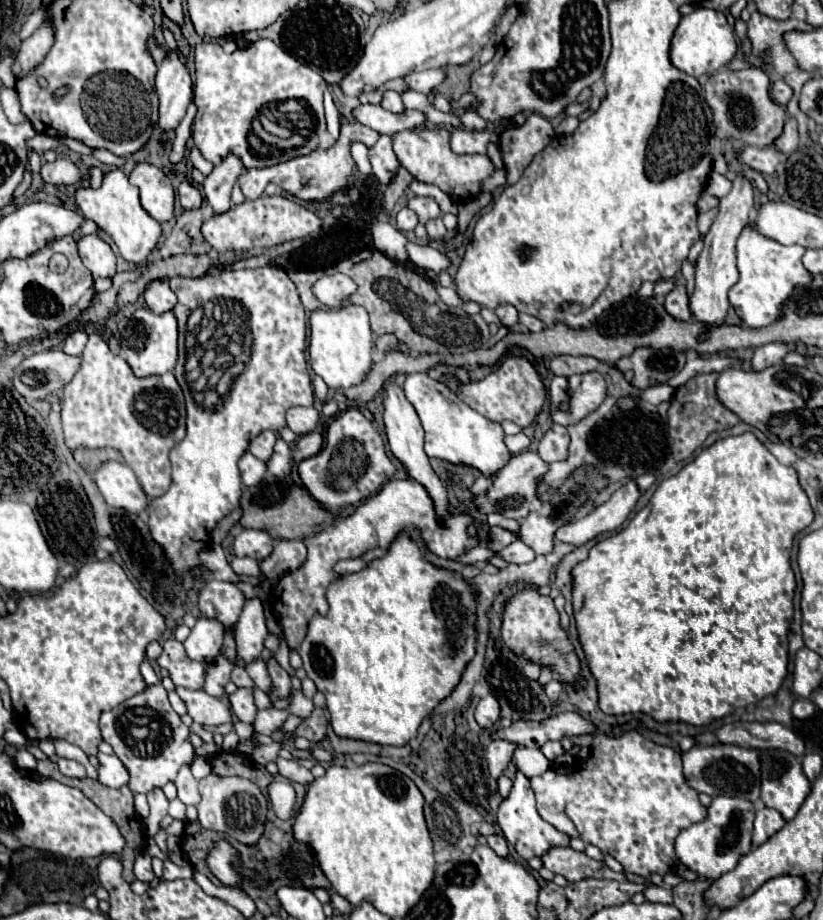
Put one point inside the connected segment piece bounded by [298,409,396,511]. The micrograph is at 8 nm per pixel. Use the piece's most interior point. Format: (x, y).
(353, 465)

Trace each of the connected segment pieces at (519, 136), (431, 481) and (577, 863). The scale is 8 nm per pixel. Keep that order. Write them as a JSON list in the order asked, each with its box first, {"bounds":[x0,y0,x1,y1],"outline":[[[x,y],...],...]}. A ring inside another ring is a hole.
[{"bounds":[500,115,554,185],"outline":[[[528,115],[526,123],[520,127],[512,127],[502,133],[500,137],[500,149],[502,159],[508,169],[508,185],[516,183],[524,169],[530,165],[536,153],[540,153],[550,139],[554,139],[552,125],[542,115]]]},{"bounds":[384,379,450,523],"outline":[[[390,379],[386,385],[384,385],[384,391],[386,391],[386,399],[384,399],[384,423],[386,423],[386,435],[388,435],[388,445],[390,445],[390,451],[392,455],[404,465],[406,473],[410,479],[414,479],[416,483],[424,485],[424,489],[428,491],[432,503],[434,503],[434,509],[436,509],[436,519],[440,523],[444,523],[448,517],[450,517],[450,497],[448,497],[448,491],[444,487],[444,483],[440,481],[440,477],[434,473],[432,465],[430,465],[430,459],[428,455],[424,453],[424,429],[420,425],[420,419],[412,407],[412,403],[404,397],[404,391],[402,387],[398,387],[394,383],[394,379]]]},{"bounds":[542,847,628,883],"outline":[[[554,847],[548,853],[544,853],[542,859],[544,859],[546,869],[550,869],[554,875],[566,877],[570,883],[582,881],[582,879],[588,879],[588,877],[628,881],[624,873],[616,873],[608,865],[604,865],[602,861],[594,861],[586,853],[574,851],[570,847],[564,847],[564,849]]]}]

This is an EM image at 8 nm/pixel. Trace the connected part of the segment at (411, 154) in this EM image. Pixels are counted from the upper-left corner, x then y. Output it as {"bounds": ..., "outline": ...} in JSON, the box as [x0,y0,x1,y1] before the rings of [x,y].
{"bounds":[392,129,494,203],"outline":[[[412,129],[392,135],[394,153],[404,169],[422,183],[430,183],[446,191],[456,203],[476,197],[482,189],[482,181],[494,173],[494,163],[486,155],[456,155],[450,149],[450,131],[448,129],[426,129],[414,133]]]}

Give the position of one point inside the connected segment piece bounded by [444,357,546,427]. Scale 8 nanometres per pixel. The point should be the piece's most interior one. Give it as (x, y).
(514, 391)

